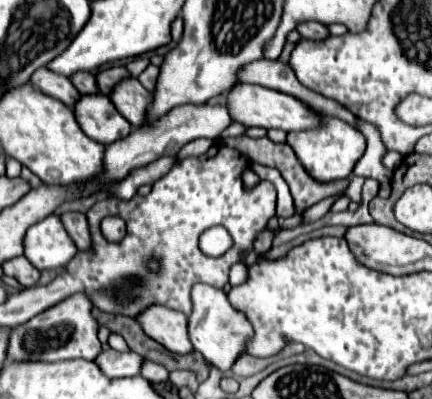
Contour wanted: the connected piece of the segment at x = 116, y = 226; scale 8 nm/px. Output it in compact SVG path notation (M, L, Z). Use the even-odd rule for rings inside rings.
M108 216L102 220L100 224L100 230L102 230L102 236L108 240L108 242L120 242L124 238L124 232L126 232L126 224L122 218L116 218L116 216Z

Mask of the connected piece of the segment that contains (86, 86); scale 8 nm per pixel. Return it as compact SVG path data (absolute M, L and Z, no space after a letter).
M76 72L70 76L70 82L78 88L80 94L96 94L96 78L90 72Z

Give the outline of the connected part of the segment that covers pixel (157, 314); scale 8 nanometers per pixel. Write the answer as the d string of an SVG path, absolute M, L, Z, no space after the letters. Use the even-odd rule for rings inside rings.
M148 306L138 316L138 322L142 330L156 342L164 344L170 352L176 354L188 354L192 352L192 344L188 342L188 330L186 330L186 316L166 308L166 306Z

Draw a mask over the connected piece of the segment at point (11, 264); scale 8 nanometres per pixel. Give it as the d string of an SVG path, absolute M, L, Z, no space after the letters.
M18 256L18 258L10 258L2 264L2 270L6 276L12 276L16 278L22 286L34 286L40 278L40 272L24 258L24 256Z

